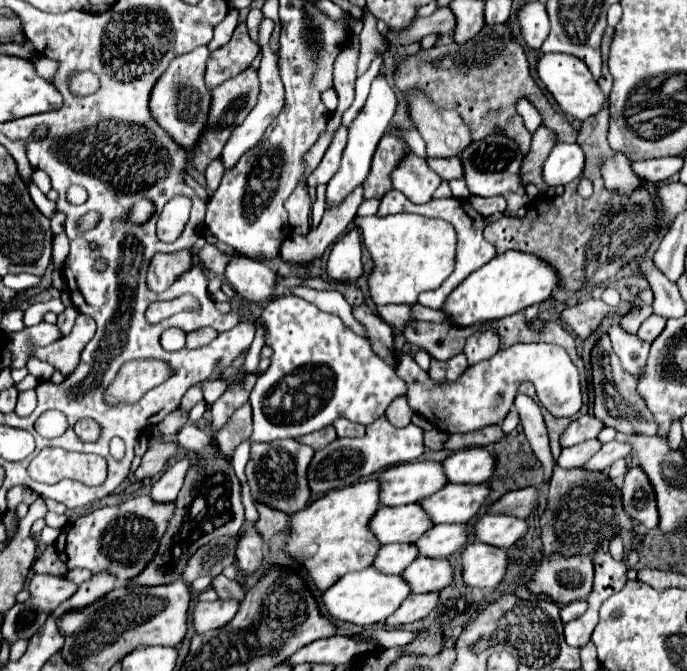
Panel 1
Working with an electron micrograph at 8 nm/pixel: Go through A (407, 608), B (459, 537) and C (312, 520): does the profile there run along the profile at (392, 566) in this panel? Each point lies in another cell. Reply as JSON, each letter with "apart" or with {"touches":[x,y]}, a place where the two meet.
{"A":"apart","B":{"touches":[417,549]},"C":{"touches":[376,555]}}

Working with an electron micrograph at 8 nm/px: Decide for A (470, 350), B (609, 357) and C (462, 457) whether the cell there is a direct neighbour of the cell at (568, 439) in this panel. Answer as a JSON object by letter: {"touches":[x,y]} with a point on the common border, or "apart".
{"A":"apart","B":{"touches":[599,418]},"C":"apart"}

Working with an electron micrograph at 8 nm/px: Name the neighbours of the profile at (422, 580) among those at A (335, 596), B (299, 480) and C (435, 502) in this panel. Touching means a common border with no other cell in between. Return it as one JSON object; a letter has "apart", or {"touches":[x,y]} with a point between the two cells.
{"A":{"touches":[407,583]},"B":"apart","C":"apart"}

